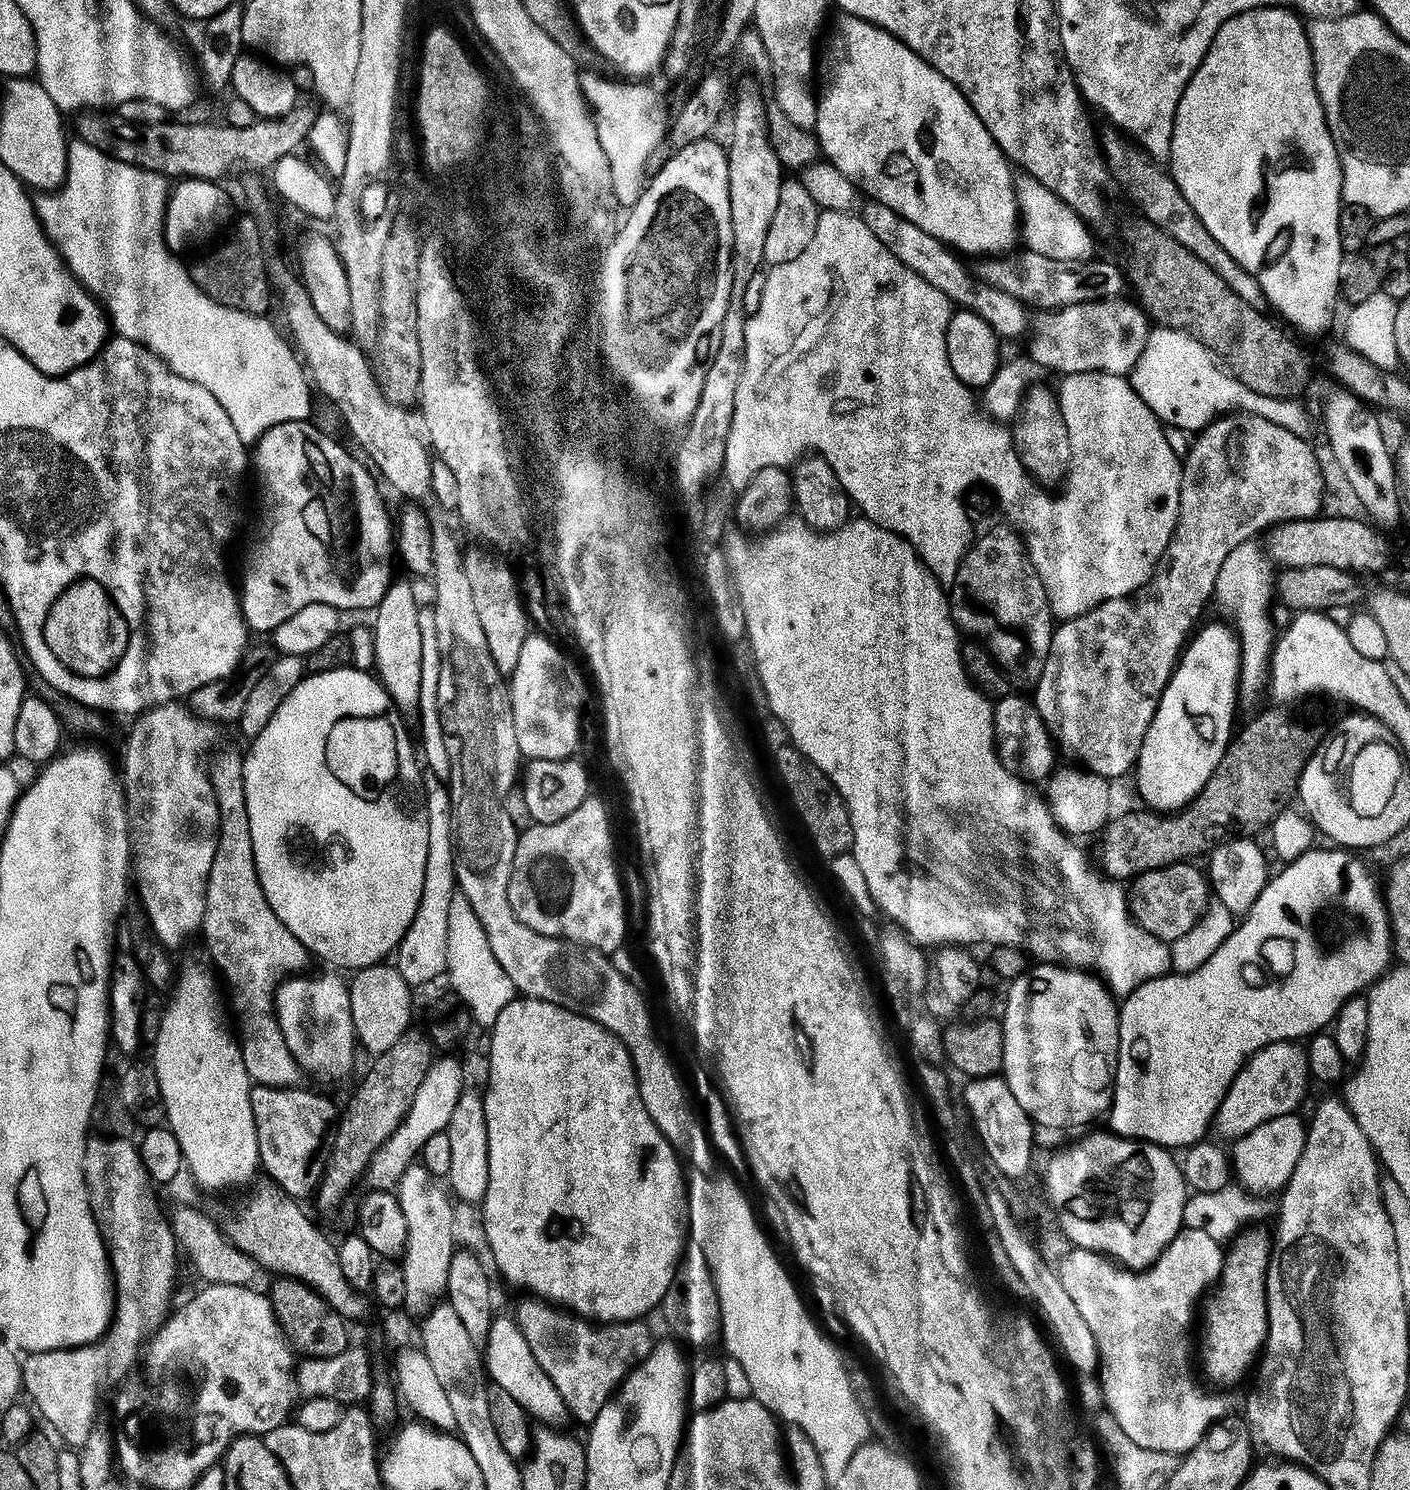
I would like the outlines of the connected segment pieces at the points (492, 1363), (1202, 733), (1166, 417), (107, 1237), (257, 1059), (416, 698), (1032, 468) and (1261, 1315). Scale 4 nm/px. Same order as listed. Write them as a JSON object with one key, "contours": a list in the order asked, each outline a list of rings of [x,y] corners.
{"contours":[[[[495,1315],[491,1322],[491,1328],[488,1331],[488,1336],[484,1341],[482,1350],[482,1362],[485,1366],[485,1371],[494,1380],[496,1388],[501,1392],[506,1392],[516,1400],[518,1405],[524,1409],[529,1417],[533,1419],[540,1418],[543,1423],[550,1426],[562,1426],[565,1421],[568,1422],[570,1413],[568,1407],[562,1401],[561,1394],[558,1393],[558,1388],[554,1386],[550,1378],[546,1377],[546,1372],[537,1364],[537,1359],[534,1358],[533,1351],[530,1350],[530,1344],[526,1341],[525,1335],[522,1334],[521,1328],[517,1326],[515,1319],[511,1316]]],[[[1227,623],[1224,624],[1208,624],[1187,641],[1172,677],[1160,696],[1154,718],[1146,730],[1146,738],[1142,738],[1134,777],[1136,776],[1136,788],[1145,800],[1143,803],[1151,811],[1173,813],[1187,807],[1206,786],[1207,780],[1214,774],[1228,745],[1233,741],[1232,719],[1236,716],[1240,687],[1241,641],[1236,637],[1235,631]]],[[[1156,326],[1144,340],[1145,346],[1132,368],[1130,379],[1142,402],[1146,402],[1161,424],[1168,428],[1180,428],[1185,434],[1195,434],[1221,414],[1241,412],[1286,426],[1286,430],[1299,436],[1309,435],[1308,412],[1300,405],[1299,399],[1270,398],[1250,390],[1231,371],[1221,367],[1212,351],[1190,334],[1177,328]]],[[[100,1134],[84,1145],[84,1181],[88,1187],[88,1201],[100,1236],[104,1239],[104,1248],[108,1251],[108,1262],[112,1266],[114,1319],[108,1331],[95,1344],[84,1344],[81,1348],[59,1348],[53,1352],[33,1352],[25,1355],[22,1360],[23,1391],[29,1396],[27,1399],[39,1415],[41,1412],[60,1431],[61,1438],[68,1446],[82,1445],[86,1438],[90,1438],[97,1427],[96,1399],[100,1396],[100,1387],[111,1376],[127,1370],[127,1362],[119,1360],[116,1352],[120,1356],[130,1355],[132,1348],[139,1346],[139,1336],[143,1334],[144,1328],[146,1333],[152,1334],[170,1315],[168,1303],[172,1300],[172,1283],[176,1280],[178,1245],[169,1217],[160,1209],[152,1193],[154,1184],[144,1169],[139,1147],[130,1141],[128,1138],[109,1138]]],[[[232,748],[219,752],[208,764],[208,776],[220,811],[220,841],[208,875],[202,937],[212,955],[211,963],[224,971],[224,980],[232,991],[230,1012],[238,1032],[240,1027],[240,1049],[248,1079],[266,1087],[291,1088],[301,1083],[302,1069],[283,1040],[273,1011],[273,993],[282,980],[307,969],[304,967],[310,961],[310,953],[282,926],[278,914],[270,910],[260,885],[250,838],[250,818],[246,814],[244,757]]],[[[406,578],[393,579],[392,584],[386,590],[386,594],[382,594],[380,601],[376,603],[374,615],[376,617],[370,620],[374,640],[374,672],[378,677],[384,689],[388,691],[388,696],[396,709],[405,717],[415,717],[420,710],[420,686],[422,684],[422,626],[418,626],[418,618],[420,617],[422,608],[415,604],[414,595],[411,590],[412,580]]],[[[1038,382],[1024,393],[1020,409],[1010,424],[1012,444],[1024,468],[1037,482],[1045,486],[1059,485],[1067,477],[1072,462],[1068,418],[1057,393]]],[[[1252,1227],[1237,1232],[1227,1245],[1220,1279],[1202,1304],[1204,1329],[1198,1332],[1198,1364],[1204,1367],[1203,1379],[1212,1386],[1238,1383],[1247,1374],[1248,1367],[1250,1372],[1257,1363],[1264,1341],[1268,1339],[1268,1299],[1262,1280],[1268,1277],[1274,1240],[1269,1229],[1267,1232],[1264,1228]]]]}

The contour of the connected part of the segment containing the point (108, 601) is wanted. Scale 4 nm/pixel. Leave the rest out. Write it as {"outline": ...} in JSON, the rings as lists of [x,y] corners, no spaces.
{"outline":[[[84,580],[84,584],[76,584],[72,590],[68,590],[62,600],[52,608],[52,614],[46,621],[46,646],[50,650],[53,661],[60,664],[69,673],[76,674],[78,662],[82,662],[82,648],[86,644],[95,649],[98,638],[120,638],[122,649],[126,647],[126,630],[124,622],[112,608],[112,598],[104,586],[100,586],[96,580]]]}

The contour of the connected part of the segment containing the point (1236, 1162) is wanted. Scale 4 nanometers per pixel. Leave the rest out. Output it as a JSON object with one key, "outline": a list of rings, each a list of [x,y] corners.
{"outline":[[[1297,1113],[1279,1115],[1256,1126],[1249,1134],[1233,1141],[1230,1162],[1237,1183],[1252,1194],[1281,1191],[1288,1184],[1290,1174],[1302,1156],[1307,1136],[1307,1125]]]}

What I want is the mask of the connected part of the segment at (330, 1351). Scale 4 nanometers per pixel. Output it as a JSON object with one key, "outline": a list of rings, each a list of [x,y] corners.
{"outline":[[[281,1276],[273,1281],[270,1291],[272,1308],[282,1331],[297,1353],[308,1358],[326,1359],[341,1354],[349,1347],[349,1325],[344,1317],[338,1315],[310,1286],[300,1280],[291,1280],[289,1276]]]}

